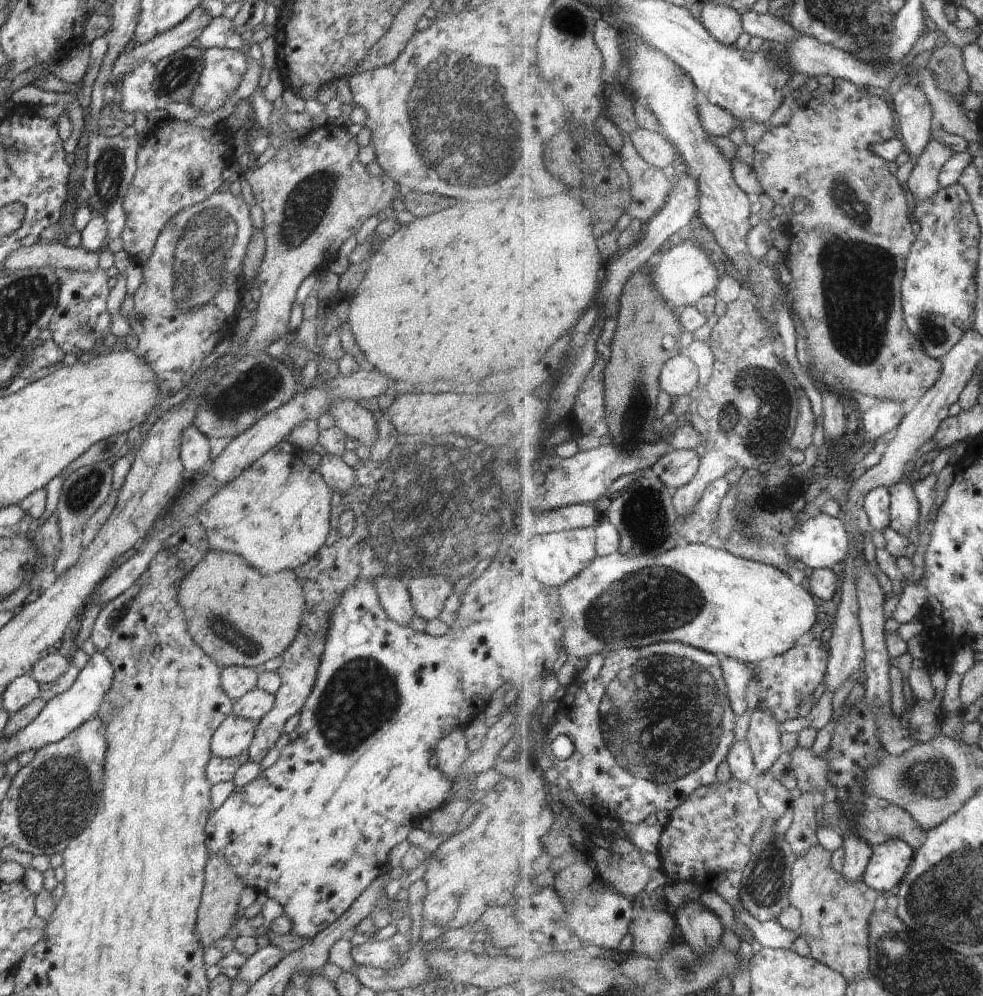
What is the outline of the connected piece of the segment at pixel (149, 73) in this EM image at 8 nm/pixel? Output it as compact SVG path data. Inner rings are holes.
M144 62L140 66L134 66L132 72L126 72L122 76L119 83L122 92L122 110L146 114L162 106L158 94L152 88L156 72L154 63Z

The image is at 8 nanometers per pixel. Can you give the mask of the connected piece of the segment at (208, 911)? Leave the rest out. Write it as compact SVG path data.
M209 856L208 864L204 871L203 891L201 903L198 907L196 928L200 946L205 950L213 946L218 940L232 935L232 925L239 915L240 891L244 888L242 880L234 874L230 864L222 856Z

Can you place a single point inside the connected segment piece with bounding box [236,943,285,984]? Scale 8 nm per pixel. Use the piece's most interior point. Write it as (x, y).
(266, 958)

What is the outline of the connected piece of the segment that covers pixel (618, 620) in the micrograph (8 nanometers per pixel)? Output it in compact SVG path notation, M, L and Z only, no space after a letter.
M683 542L675 549L666 552L666 554L658 555L656 558L652 558L648 554L638 555L635 553L622 553L621 551L606 557L598 556L590 564L590 567L585 569L585 572L582 572L570 583L562 586L560 590L563 614L565 615L567 655L576 657L578 660L588 660L593 655L602 653L604 647L616 651L619 649L640 649L663 641L679 641L716 655L727 655L738 661L754 664L757 661L765 660L766 657L784 655L789 651L793 651L805 637L808 637L810 630L816 626L816 622L818 622L818 606L820 605L819 599L810 589L806 590L804 586L795 584L788 574L773 565L735 556L727 549L714 549L711 545L686 544Z

